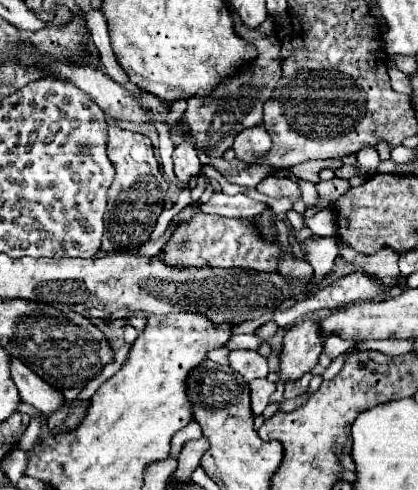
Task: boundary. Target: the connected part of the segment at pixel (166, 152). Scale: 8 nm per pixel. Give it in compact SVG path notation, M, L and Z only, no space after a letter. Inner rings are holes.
M154 124L157 128L160 140L160 159L164 177L167 181L173 182L180 189L184 186L180 183L179 179L176 178L173 172L173 159L172 154L174 152L174 145L171 146L171 138L169 135L168 126L162 126L162 124Z

